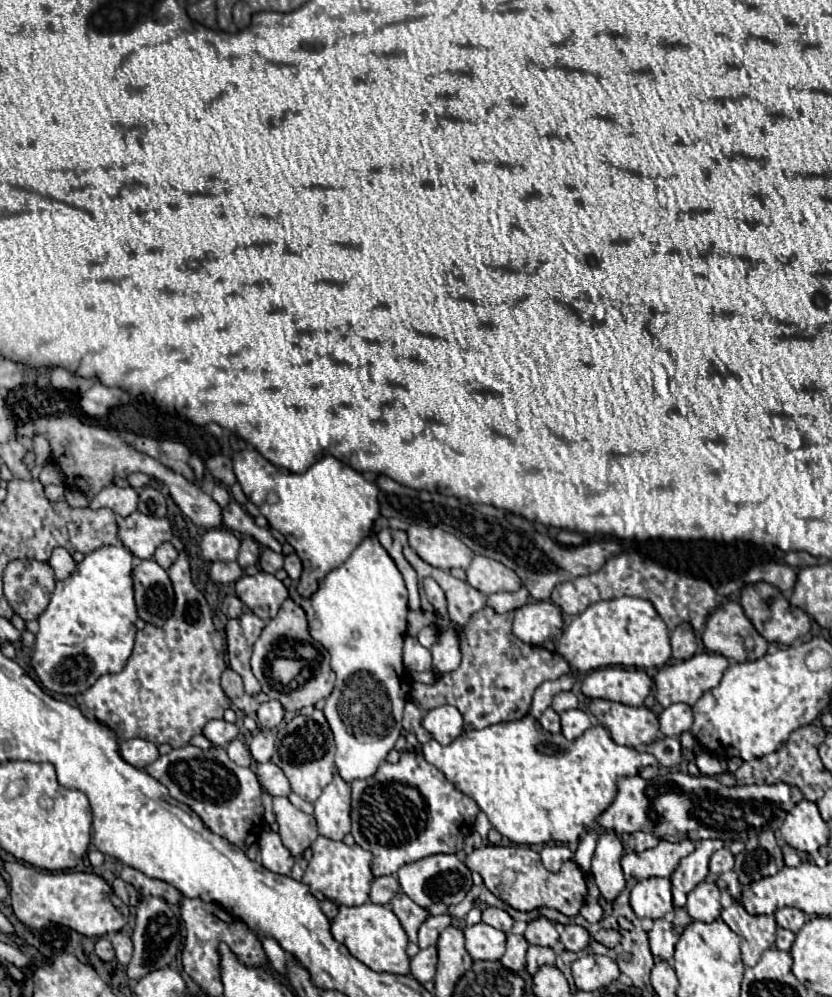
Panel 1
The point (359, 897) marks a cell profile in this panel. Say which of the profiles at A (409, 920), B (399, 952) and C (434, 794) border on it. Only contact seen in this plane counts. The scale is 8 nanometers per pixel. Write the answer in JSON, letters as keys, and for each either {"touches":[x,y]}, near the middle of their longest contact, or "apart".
{"A":"apart","B":{"touches":[354,905]},"C":{"touches":[367,852]}}

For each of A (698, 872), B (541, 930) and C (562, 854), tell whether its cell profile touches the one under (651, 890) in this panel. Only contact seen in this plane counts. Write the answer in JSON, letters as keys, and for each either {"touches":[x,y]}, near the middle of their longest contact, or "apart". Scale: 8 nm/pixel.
{"A":{"touches":[671,892]},"B":"apart","C":"apart"}

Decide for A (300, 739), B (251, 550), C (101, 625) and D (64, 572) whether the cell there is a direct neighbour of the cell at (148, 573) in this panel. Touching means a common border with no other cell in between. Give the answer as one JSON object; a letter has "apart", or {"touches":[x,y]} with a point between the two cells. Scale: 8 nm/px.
{"A":"apart","B":"apart","C":{"touches":[133,589]},"D":"apart"}

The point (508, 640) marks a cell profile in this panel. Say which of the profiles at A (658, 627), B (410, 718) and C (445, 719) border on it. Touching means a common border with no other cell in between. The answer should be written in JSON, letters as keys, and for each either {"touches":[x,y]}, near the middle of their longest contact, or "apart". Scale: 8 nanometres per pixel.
{"A":{"touches":[565,660]},"B":{"touches":[417,705]},"C":{"touches":[454,707]}}

